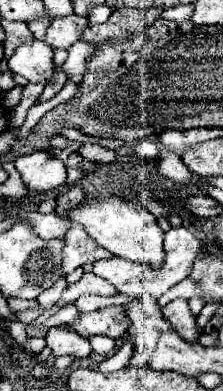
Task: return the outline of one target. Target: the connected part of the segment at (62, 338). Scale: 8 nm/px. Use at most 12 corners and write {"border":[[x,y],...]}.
{"border":[[66,325],[50,327],[46,343],[56,357],[82,359],[90,343]]}

